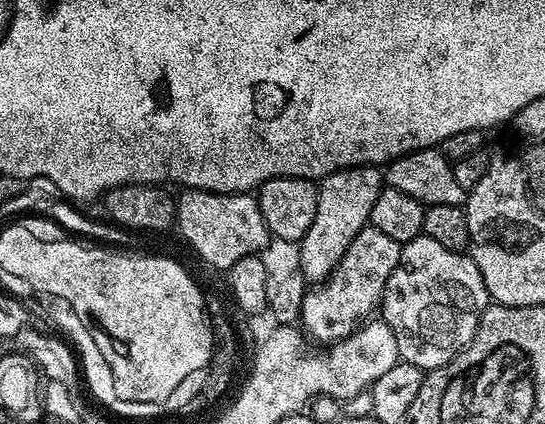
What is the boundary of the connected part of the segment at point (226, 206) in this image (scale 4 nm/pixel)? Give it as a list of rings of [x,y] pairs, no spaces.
[[[182,189],[179,194],[176,197],[176,229],[214,269],[229,271],[240,259],[260,254],[272,240],[264,215],[260,215],[257,196],[250,193],[209,193],[203,189]]]

